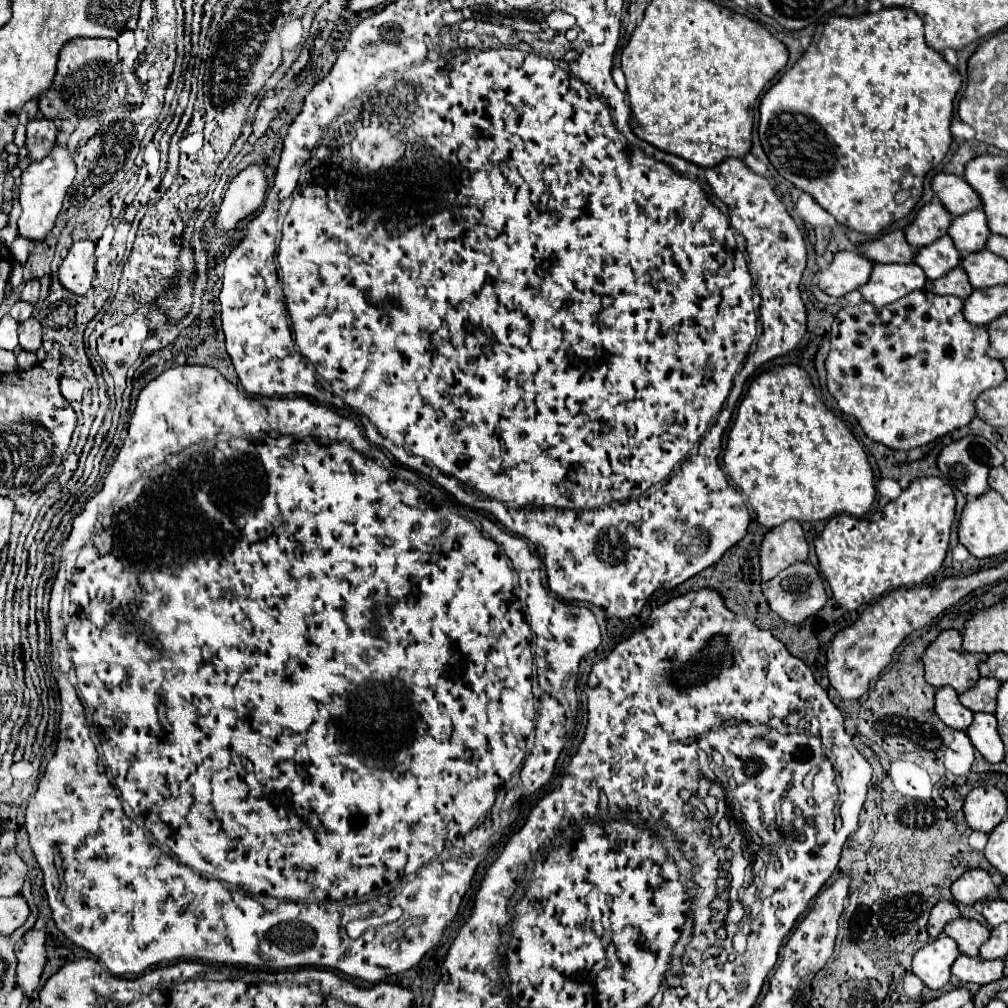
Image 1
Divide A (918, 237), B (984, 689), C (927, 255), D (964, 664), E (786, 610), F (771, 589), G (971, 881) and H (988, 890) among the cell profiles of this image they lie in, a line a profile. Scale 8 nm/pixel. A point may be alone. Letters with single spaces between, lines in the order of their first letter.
A
B
C
D
E F
G H

